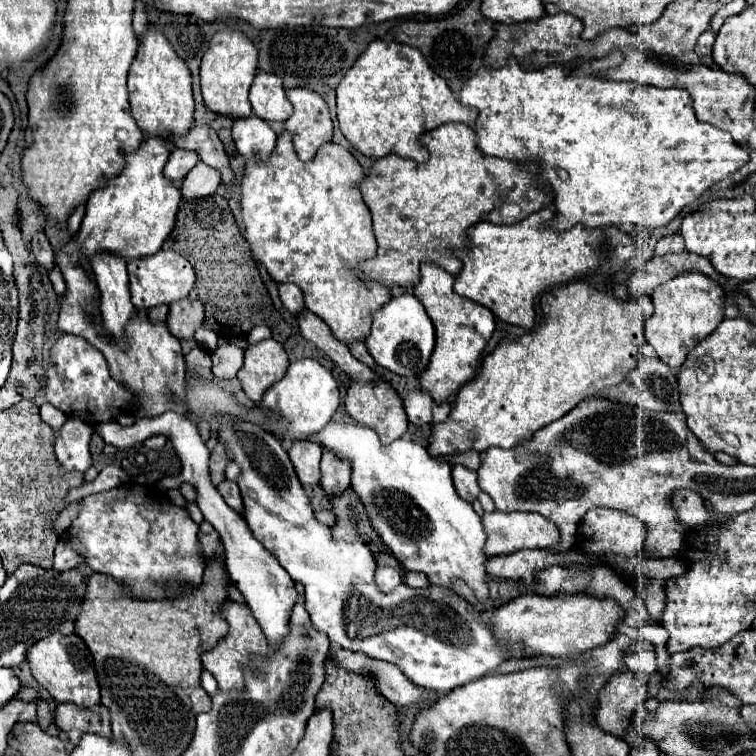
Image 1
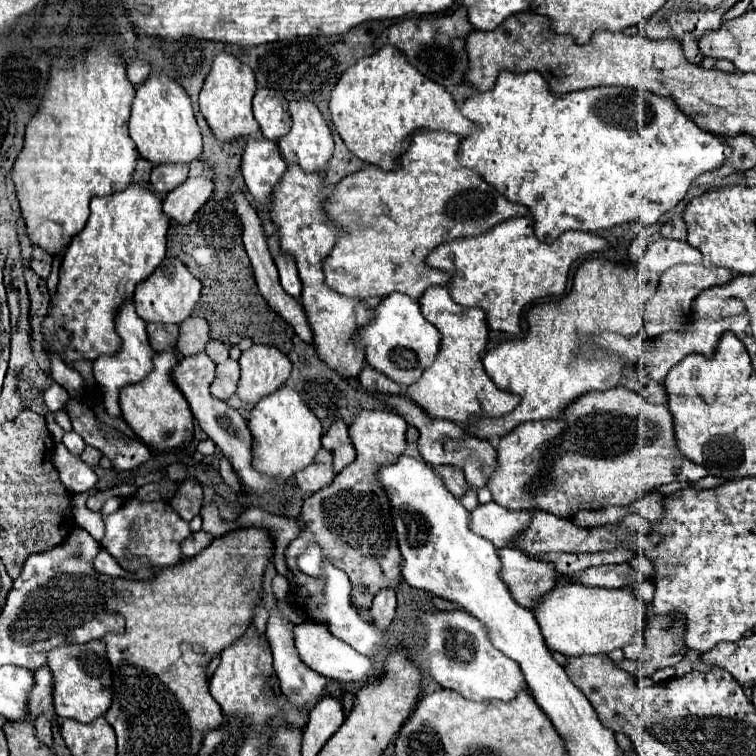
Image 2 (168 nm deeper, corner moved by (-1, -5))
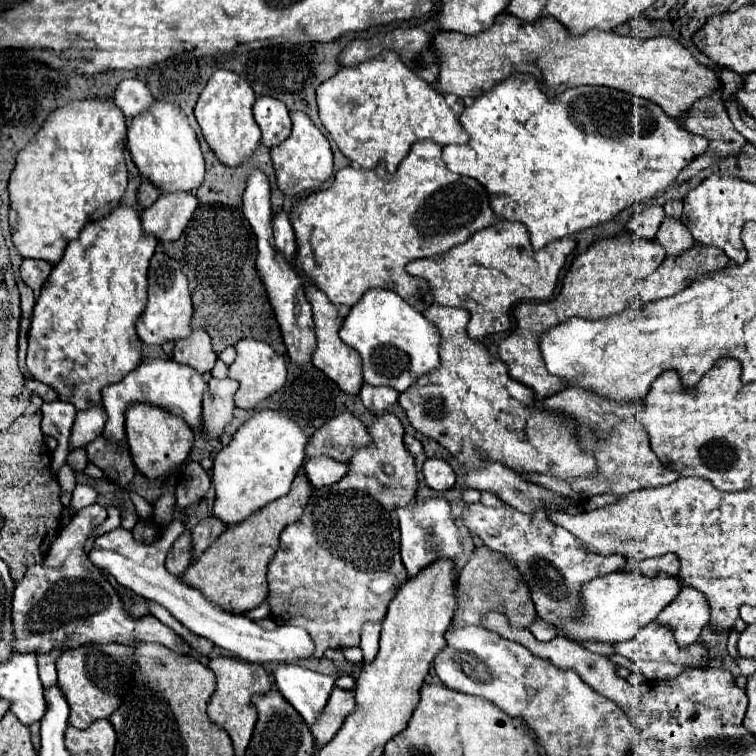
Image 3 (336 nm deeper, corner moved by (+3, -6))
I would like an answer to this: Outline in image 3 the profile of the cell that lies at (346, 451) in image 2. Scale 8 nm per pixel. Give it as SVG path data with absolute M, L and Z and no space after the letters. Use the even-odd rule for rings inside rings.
M342 413L326 421L312 437L306 447L308 457L328 455L336 461L348 461L354 443L366 443L370 439L366 425L350 413Z

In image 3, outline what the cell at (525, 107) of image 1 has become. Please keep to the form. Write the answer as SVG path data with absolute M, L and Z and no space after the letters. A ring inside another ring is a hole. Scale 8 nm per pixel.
M512 75L504 81L500 81L496 87L492 87L488 93L480 95L470 107L464 109L464 113L460 115L460 123L470 133L470 141L466 145L446 145L446 147L442 147L444 163L448 165L450 171L454 171L458 175L472 177L480 185L484 185L488 195L490 195L490 205L492 205L492 209L498 217L524 223L528 233L530 233L530 241L532 241L534 251L540 251L550 241L570 237L570 235L574 235L582 229L606 223L612 217L616 217L620 211L624 211L626 207L632 207L638 201L646 201L646 199L656 197L658 193L666 191L666 187L674 185L678 173L686 165L690 165L690 161L704 155L706 149L708 149L708 139L706 137L692 135L690 131L686 131L680 125L680 121L670 119L656 103L650 103L648 99L642 99L642 97L636 97L636 95L626 95L626 93L610 89L610 87L572 87L572 89L566 89L560 97L550 99L540 91L538 81L534 79L534 75Z

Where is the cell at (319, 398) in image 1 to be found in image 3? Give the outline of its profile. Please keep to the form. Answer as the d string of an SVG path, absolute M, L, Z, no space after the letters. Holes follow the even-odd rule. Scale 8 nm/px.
M256 411L214 457L212 483L216 489L214 513L226 525L240 523L270 501L286 495L306 459L308 435L284 411Z

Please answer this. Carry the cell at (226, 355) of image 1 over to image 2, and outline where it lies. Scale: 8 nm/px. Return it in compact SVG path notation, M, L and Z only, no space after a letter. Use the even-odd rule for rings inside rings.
M226 360L216 366L216 378L212 382L212 396L218 400L228 400L236 392L240 380L240 366L236 360Z

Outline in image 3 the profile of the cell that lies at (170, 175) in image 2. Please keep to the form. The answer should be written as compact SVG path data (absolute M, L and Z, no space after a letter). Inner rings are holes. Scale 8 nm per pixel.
M142 181L140 189L138 189L138 201L140 201L142 207L150 207L160 195L162 195L162 191L160 191L154 183L150 183L150 181Z

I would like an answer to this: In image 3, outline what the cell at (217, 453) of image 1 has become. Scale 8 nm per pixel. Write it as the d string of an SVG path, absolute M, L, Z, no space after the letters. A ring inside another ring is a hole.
M206 517L192 529L192 543L194 543L194 557L196 559L204 549L210 547L218 539L218 535L226 529L226 523L222 523L218 517Z

